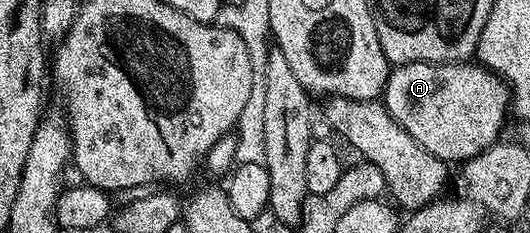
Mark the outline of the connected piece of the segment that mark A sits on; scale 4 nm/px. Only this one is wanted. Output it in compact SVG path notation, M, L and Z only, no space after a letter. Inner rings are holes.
M475 61L447 62L446 64L430 64L415 62L405 66L397 66L388 75L388 83L384 85L382 95L384 107L434 156L449 164L463 164L468 159L478 156L486 148L495 146L501 137L500 129L504 121L510 118L510 87L498 74L477 64Z

